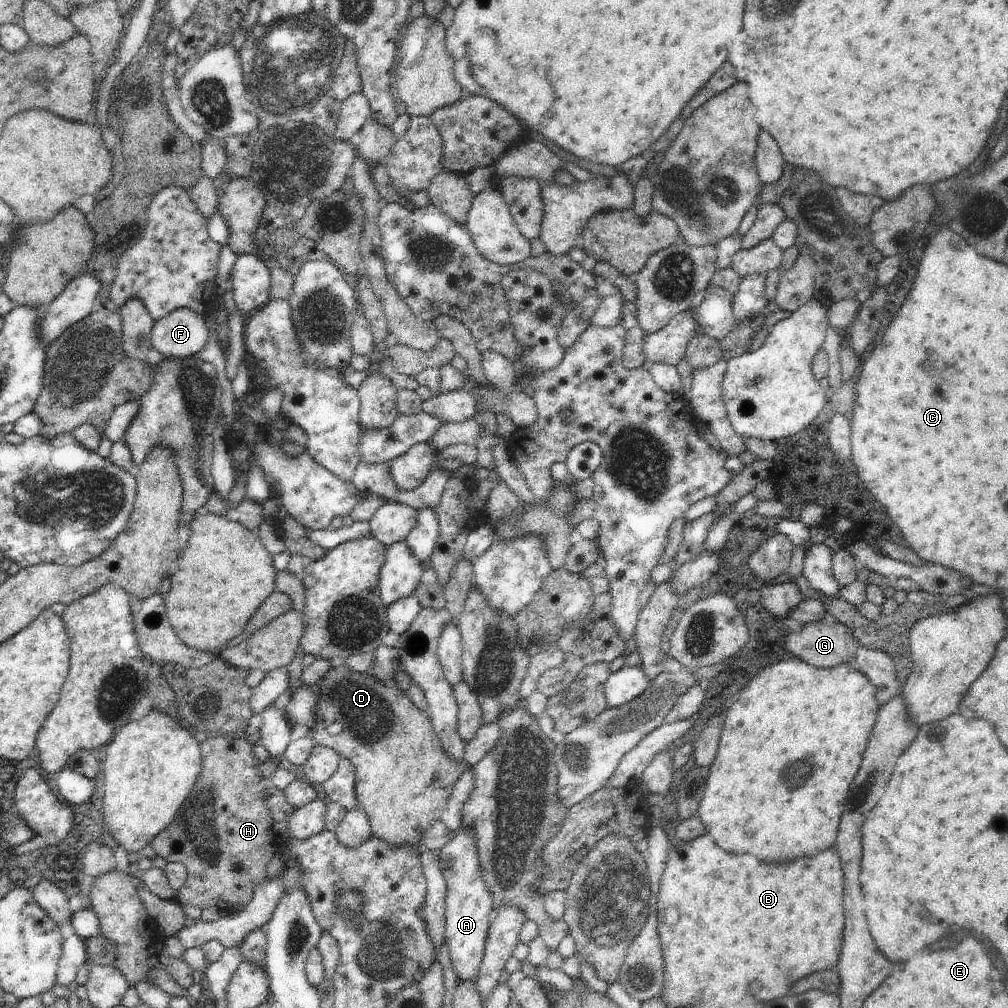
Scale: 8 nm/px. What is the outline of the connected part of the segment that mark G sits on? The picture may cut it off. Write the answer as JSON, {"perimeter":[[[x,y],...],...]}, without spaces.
{"perimeter":[[[830,619],[808,623],[799,633],[790,633],[785,645],[792,656],[817,669],[831,669],[849,664],[861,644],[846,625]]]}

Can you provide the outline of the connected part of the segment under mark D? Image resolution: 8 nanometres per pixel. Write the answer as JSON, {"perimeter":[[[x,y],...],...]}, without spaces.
{"perimeter":[[[336,662],[325,677],[320,679],[317,684],[319,687],[316,689],[319,690],[321,695],[319,704],[317,705],[317,726],[312,729],[313,739],[318,745],[324,745],[325,747],[334,749],[340,754],[342,759],[348,759],[354,765],[356,807],[358,809],[364,809],[364,812],[367,814],[371,826],[371,836],[383,840],[394,849],[404,847],[405,845],[409,845],[414,849],[420,849],[424,833],[430,828],[433,822],[438,820],[439,815],[448,804],[448,799],[450,798],[456,781],[462,776],[462,773],[471,766],[464,760],[452,760],[445,753],[440,738],[438,738],[438,735],[433,731],[430,716],[428,716],[426,712],[416,708],[408,695],[398,690],[394,683],[377,683],[372,677],[366,677],[365,674],[351,671],[348,667],[342,665],[341,662]]]}

